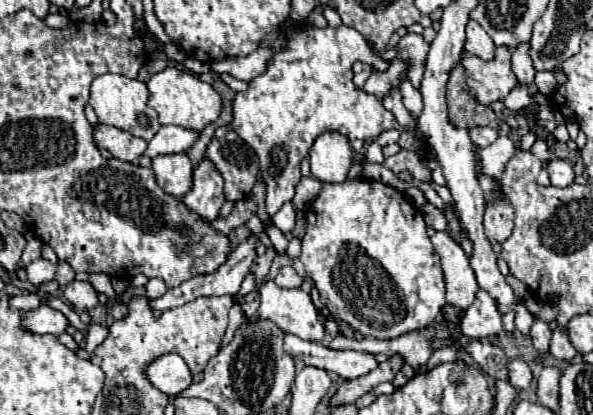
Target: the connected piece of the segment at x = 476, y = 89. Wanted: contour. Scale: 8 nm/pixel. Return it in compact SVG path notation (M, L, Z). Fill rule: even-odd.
M503 45L495 47L495 57L489 61L463 51L459 63L465 69L465 89L481 105L503 101L515 87L511 51Z

